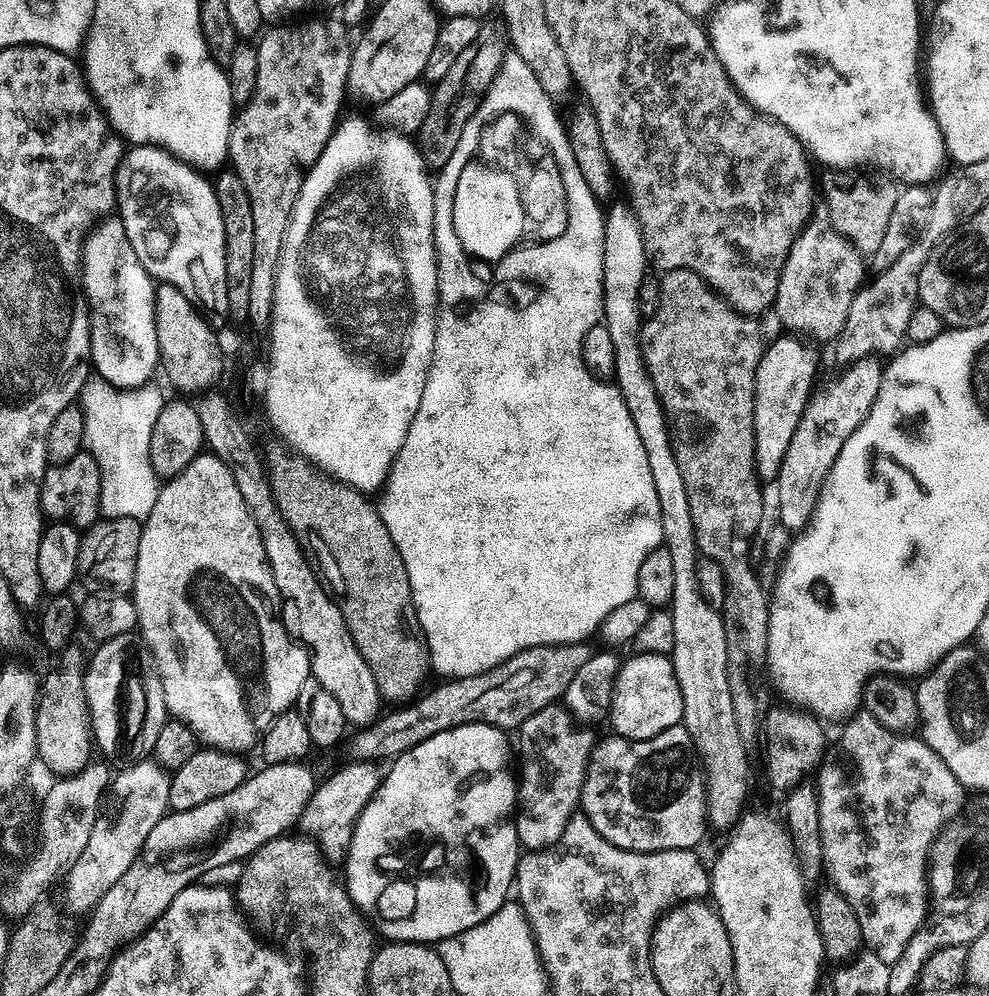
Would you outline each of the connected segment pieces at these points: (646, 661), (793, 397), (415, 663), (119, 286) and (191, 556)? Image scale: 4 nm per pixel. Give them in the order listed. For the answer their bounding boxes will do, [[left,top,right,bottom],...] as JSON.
[[610,652,683,740],[754,334,816,482],[266,450,430,706],[82,215,160,387],[131,454,310,754]]

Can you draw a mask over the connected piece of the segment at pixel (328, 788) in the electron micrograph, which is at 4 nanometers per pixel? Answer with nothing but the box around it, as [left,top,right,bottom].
[299,760,382,866]

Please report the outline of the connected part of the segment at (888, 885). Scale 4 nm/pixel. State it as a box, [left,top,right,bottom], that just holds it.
[814,710,966,966]

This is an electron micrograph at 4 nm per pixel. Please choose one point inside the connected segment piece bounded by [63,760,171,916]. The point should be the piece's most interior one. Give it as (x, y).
(137, 798)

